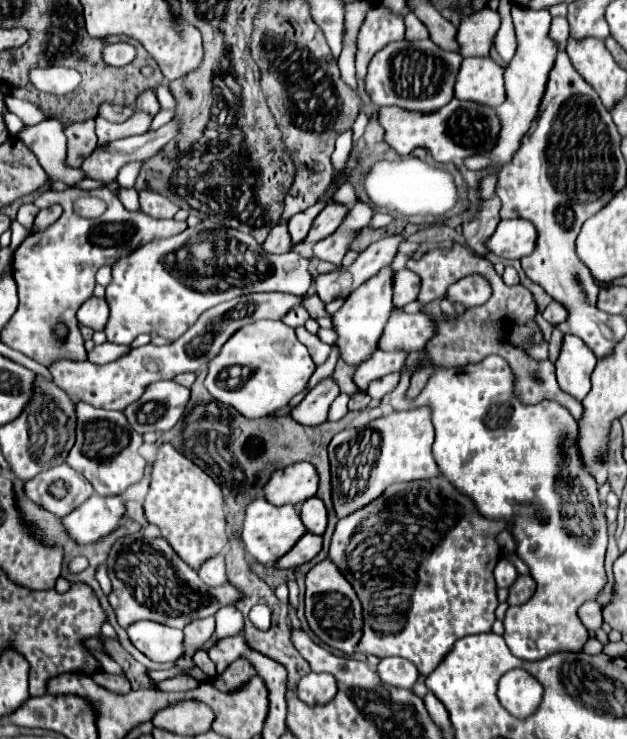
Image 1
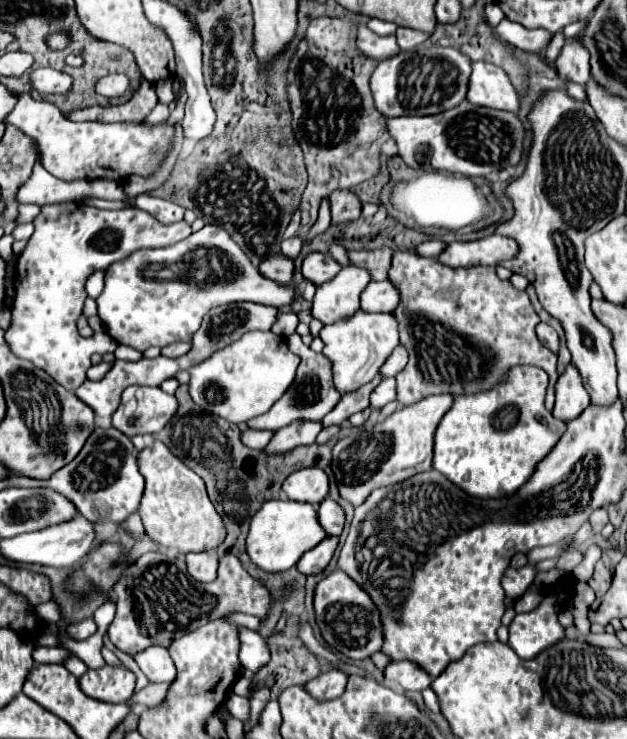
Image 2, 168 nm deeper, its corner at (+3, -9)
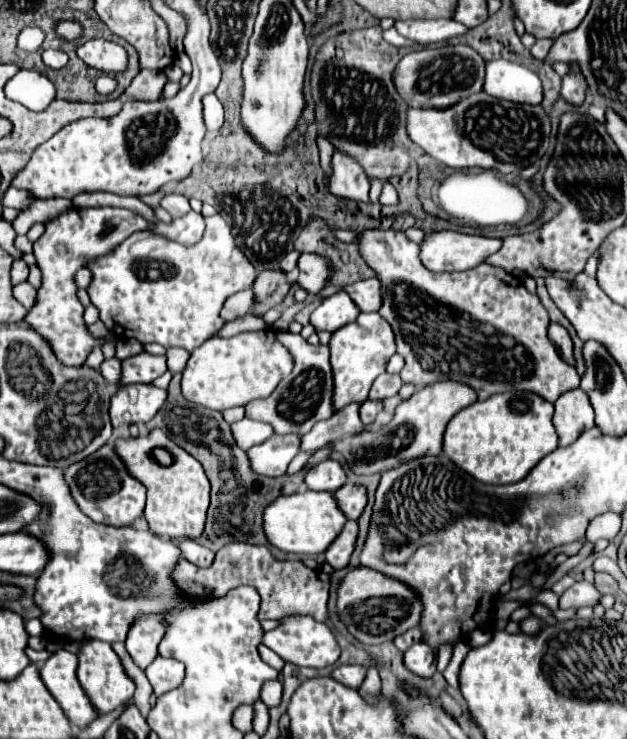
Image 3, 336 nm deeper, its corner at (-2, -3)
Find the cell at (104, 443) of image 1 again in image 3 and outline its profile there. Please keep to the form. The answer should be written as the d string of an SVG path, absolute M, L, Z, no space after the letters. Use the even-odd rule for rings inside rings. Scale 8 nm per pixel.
M112 443L102 445L90 457L82 459L80 463L70 465L64 471L64 481L68 481L70 493L74 501L78 503L78 507L96 523L122 527L122 525L130 525L144 511L146 487L138 479L130 477L130 471L126 469L124 461L118 457Z

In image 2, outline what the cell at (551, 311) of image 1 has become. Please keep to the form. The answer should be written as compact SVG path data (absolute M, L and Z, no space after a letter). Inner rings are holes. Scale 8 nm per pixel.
M539 323L539 325L537 325L537 337L539 337L539 341L541 341L545 347L549 347L549 351L553 351L555 355L559 353L559 335L557 335L557 331L555 331L551 325Z

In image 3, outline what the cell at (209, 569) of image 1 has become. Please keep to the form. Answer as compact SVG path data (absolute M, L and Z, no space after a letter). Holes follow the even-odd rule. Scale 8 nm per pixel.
M184 539L184 541L180 541L178 547L182 551L182 557L198 567L208 567L214 561L214 553L210 549L206 549L204 545L196 543L194 539Z

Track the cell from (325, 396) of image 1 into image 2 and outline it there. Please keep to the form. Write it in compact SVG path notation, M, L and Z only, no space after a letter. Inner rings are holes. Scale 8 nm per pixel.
M313 421L291 423L279 429L263 451L265 455L285 455L295 447L305 447L315 443L315 437L319 435L319 431L321 431L321 423L313 423Z

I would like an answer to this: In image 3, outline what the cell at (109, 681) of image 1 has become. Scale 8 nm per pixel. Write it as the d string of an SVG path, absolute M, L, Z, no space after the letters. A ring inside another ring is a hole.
M88 641L80 653L78 653L78 681L84 687L86 695L90 697L92 705L98 709L100 715L116 709L120 703L124 703L126 699L130 699L134 695L134 681L128 677L128 673L124 671L124 665L120 661L120 657L114 653L114 649L110 647L110 643L104 641Z

